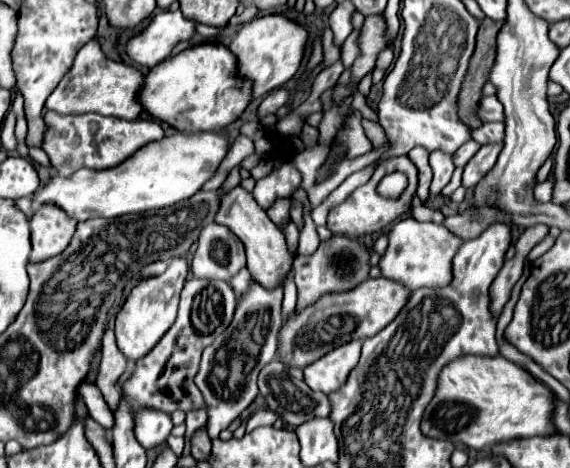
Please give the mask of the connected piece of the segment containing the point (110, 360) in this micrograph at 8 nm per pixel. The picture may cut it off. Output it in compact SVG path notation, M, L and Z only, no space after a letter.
M108 329L102 337L102 361L100 361L100 373L98 373L96 385L100 387L104 401L110 407L112 415L116 413L116 407L120 403L120 391L116 389L114 383L124 373L124 367L126 367L126 361L124 361L124 357L120 357L120 351L116 349L112 329Z

